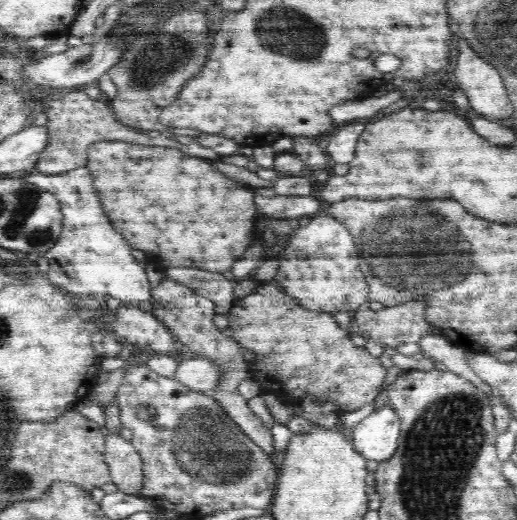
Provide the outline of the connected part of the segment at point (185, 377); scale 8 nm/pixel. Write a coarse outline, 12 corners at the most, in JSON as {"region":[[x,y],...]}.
{"region":[[187,355],[173,378],[192,390],[211,394],[219,367]]}

